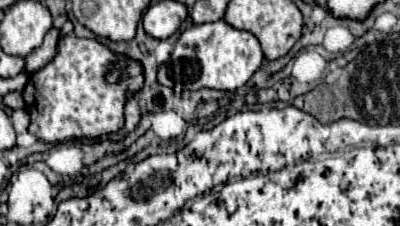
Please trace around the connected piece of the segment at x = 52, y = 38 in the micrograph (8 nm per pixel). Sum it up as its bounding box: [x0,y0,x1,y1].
[26,29,60,73]

